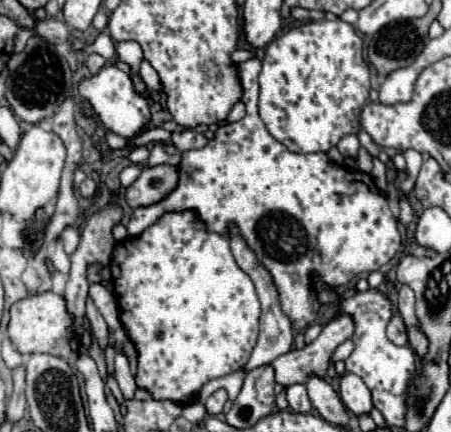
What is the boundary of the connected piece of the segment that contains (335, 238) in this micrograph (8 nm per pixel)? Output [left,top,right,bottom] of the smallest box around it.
[127,59,401,331]

